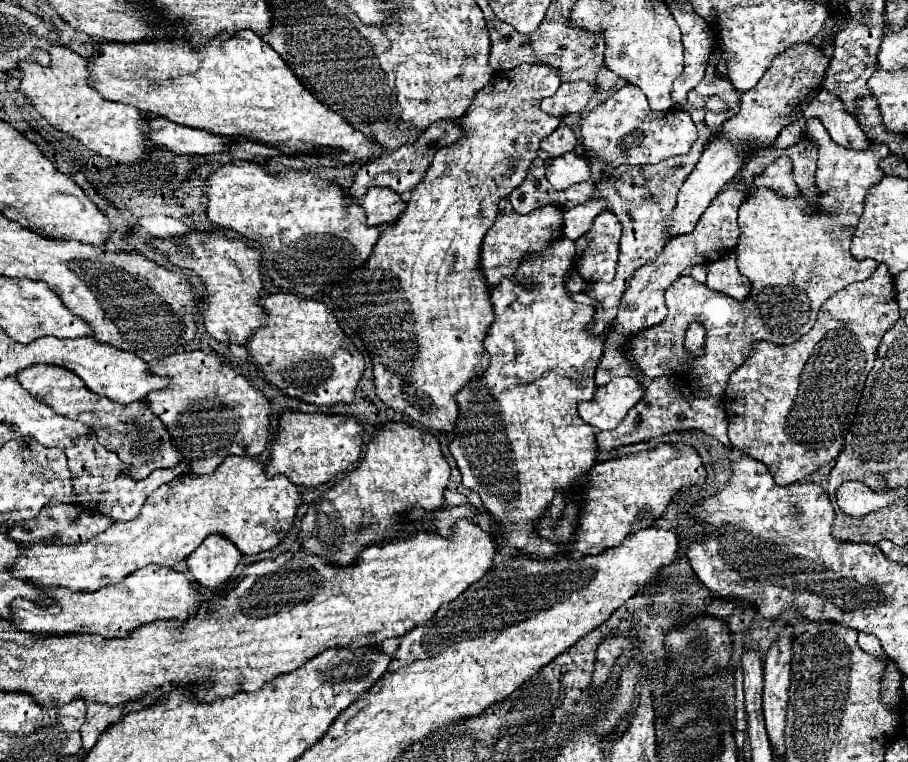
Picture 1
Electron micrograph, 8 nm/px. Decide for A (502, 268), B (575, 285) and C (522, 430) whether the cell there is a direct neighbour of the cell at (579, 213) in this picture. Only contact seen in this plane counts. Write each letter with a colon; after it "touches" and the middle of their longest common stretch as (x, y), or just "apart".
A: touches (562, 222)
B: apart
C: touches (568, 237)

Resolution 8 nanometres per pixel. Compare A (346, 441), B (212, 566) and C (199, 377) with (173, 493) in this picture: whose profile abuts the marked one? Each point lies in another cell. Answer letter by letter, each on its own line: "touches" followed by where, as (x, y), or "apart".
A: touches (281, 475)
B: touches (222, 537)
C: touches (219, 465)

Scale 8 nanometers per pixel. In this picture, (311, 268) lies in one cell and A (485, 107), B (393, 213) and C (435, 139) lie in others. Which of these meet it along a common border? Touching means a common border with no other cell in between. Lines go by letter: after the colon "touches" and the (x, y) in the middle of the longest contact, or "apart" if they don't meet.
A: touches (361, 265)
B: touches (365, 218)
C: touches (350, 202)

